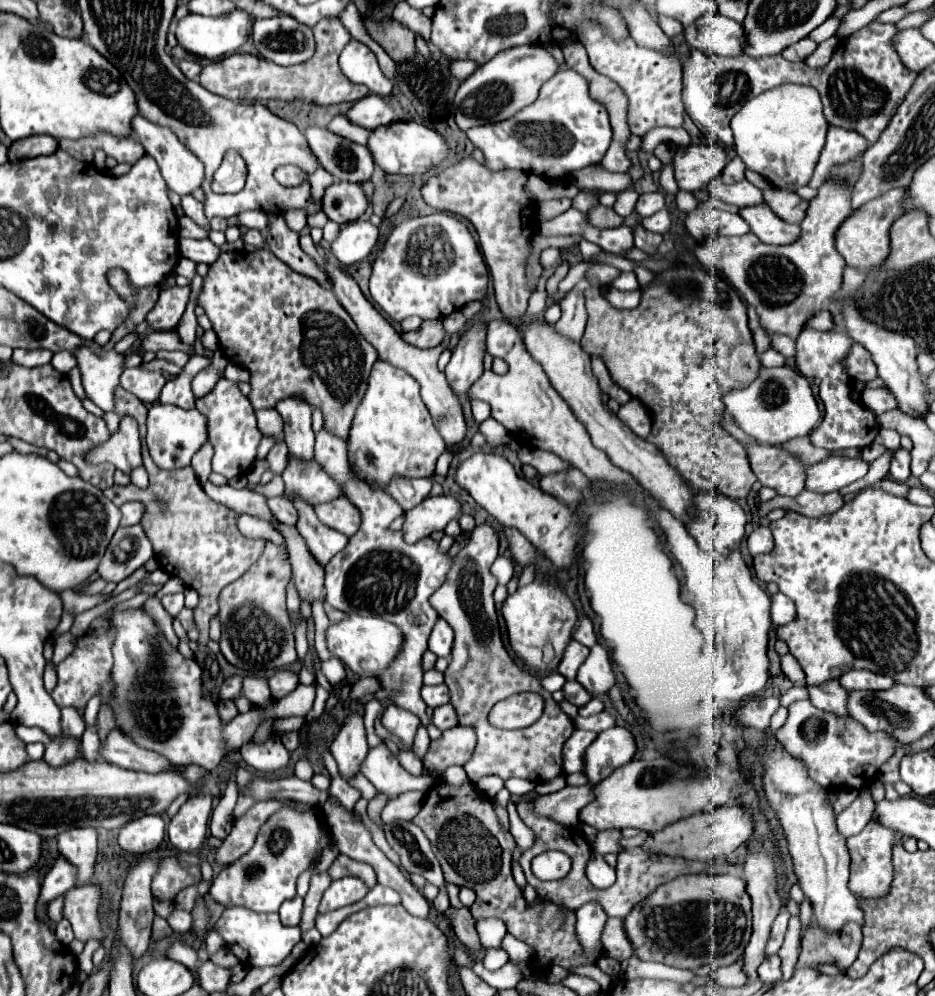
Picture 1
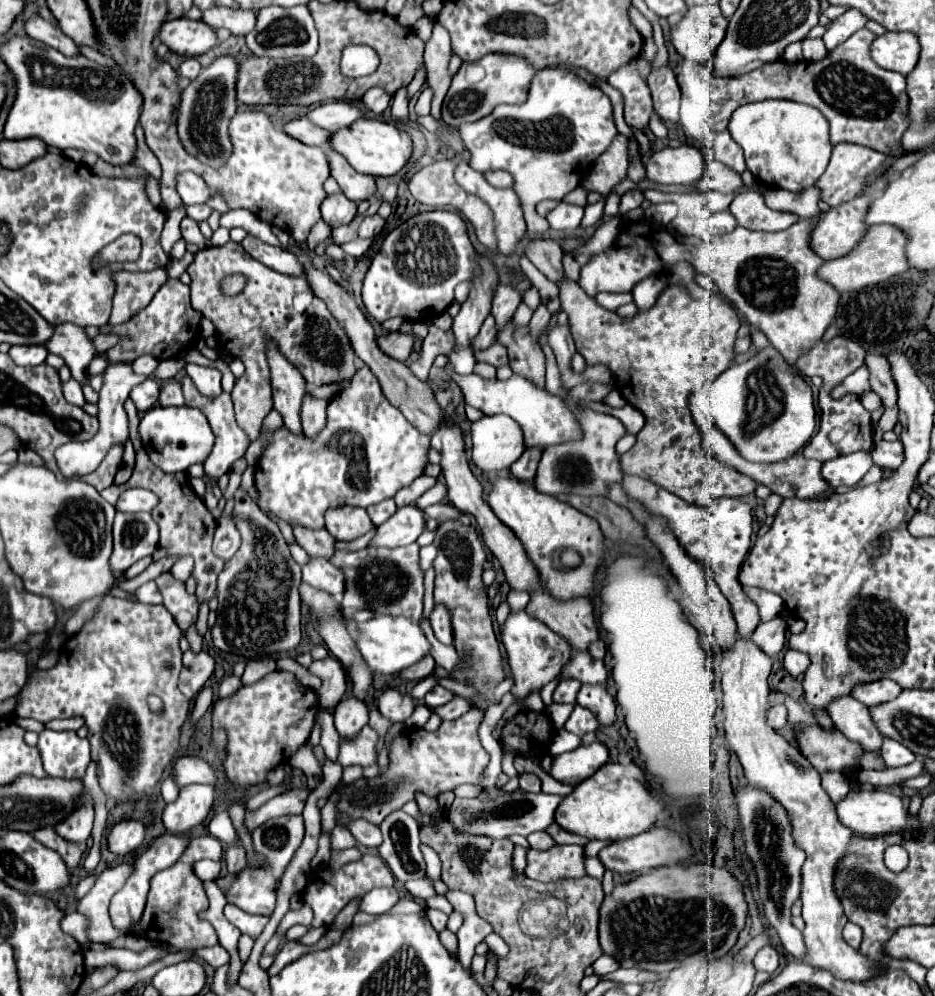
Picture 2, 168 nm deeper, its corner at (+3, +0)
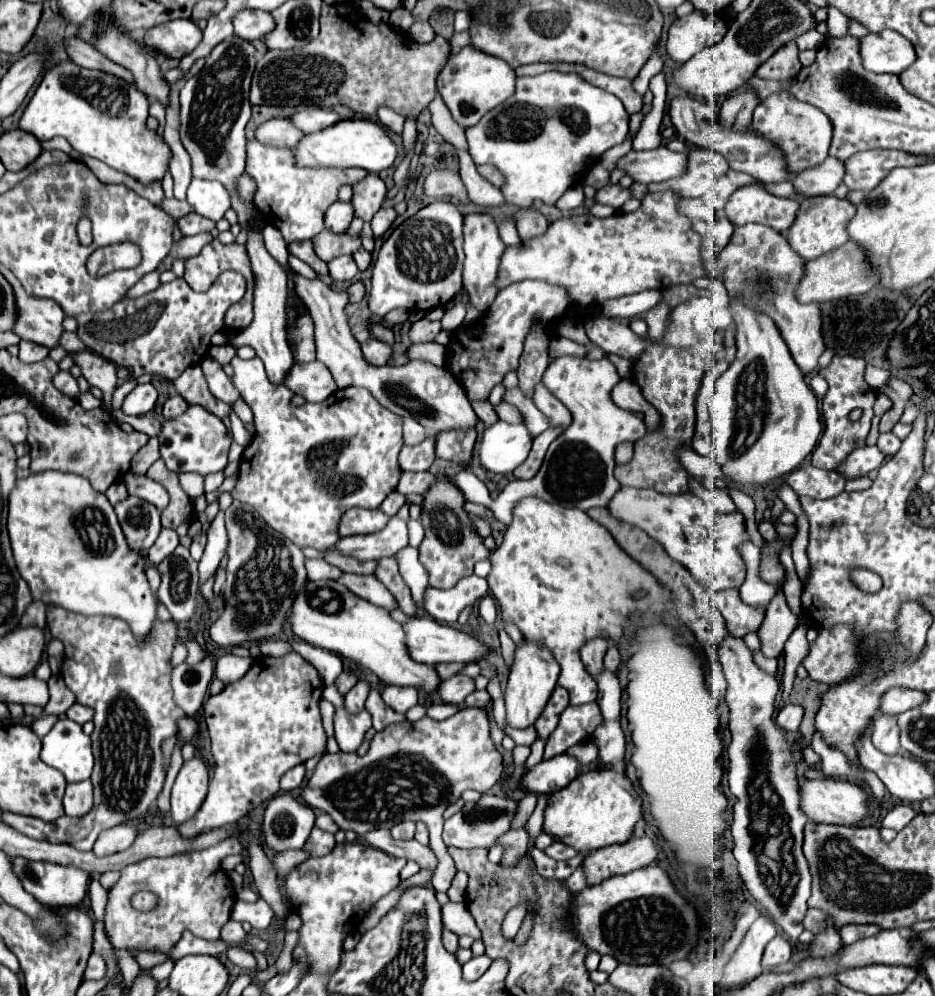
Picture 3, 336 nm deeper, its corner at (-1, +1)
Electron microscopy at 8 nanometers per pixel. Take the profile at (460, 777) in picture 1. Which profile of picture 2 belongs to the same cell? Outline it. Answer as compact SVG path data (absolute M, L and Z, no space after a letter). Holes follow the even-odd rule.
M459 784L453 792L455 792L457 798L477 798L481 788L475 786L475 784Z

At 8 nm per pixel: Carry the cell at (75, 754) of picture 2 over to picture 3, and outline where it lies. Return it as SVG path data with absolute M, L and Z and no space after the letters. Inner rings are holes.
M71 719L57 721L55 727L43 737L41 759L59 769L69 783L89 779L93 769L91 739L83 733L81 725Z

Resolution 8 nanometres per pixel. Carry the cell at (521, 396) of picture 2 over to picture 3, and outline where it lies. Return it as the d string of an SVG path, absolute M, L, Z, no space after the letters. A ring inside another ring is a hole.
M519 387L511 389L505 393L503 401L509 401L513 403L525 417L525 427L531 435L531 439L535 439L539 433L543 433L547 427L549 427L549 419L545 419L545 415L541 415L541 411L537 411L537 407L533 405L531 399L523 397L523 393L519 391Z

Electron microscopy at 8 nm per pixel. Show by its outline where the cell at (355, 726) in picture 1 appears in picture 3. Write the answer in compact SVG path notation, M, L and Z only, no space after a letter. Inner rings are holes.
M359 681L347 695L345 695L345 707L349 713L357 713L365 709L365 699L369 697L371 683L369 681Z

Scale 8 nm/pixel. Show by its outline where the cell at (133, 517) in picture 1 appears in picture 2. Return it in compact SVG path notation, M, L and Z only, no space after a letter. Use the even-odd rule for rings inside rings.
M131 488L117 500L119 512L151 512L157 506L157 496L143 488Z

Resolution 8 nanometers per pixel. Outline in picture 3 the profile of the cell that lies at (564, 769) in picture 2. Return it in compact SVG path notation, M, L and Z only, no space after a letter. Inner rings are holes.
M563 753L527 769L519 781L519 789L537 795L549 795L551 791L567 787L567 783L571 783L579 775L579 769L579 761Z

